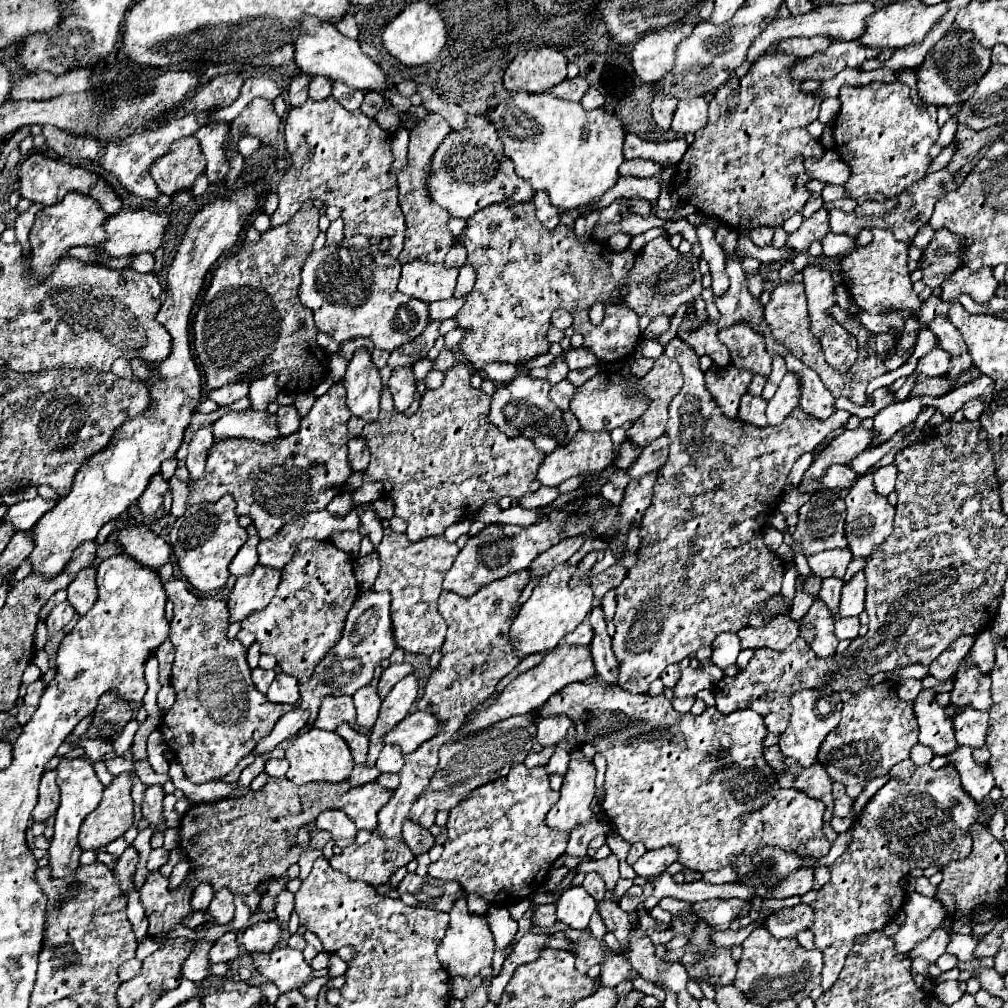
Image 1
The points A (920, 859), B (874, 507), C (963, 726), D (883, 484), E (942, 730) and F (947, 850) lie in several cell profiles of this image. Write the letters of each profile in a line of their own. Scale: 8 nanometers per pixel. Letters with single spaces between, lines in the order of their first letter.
A F
B
C
D
E

